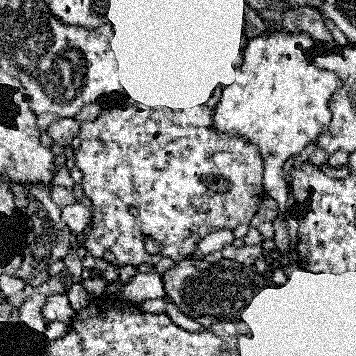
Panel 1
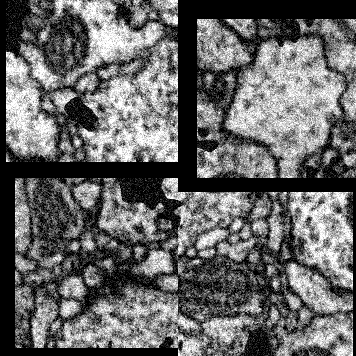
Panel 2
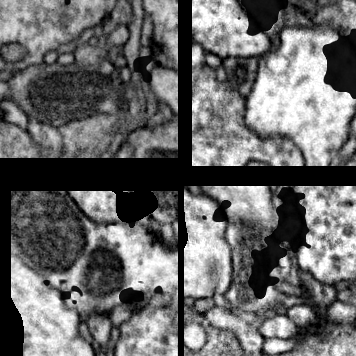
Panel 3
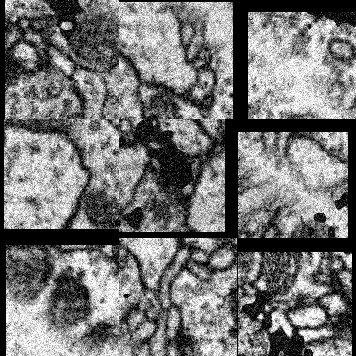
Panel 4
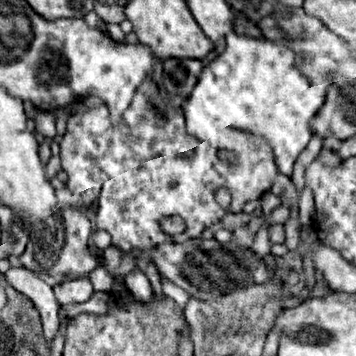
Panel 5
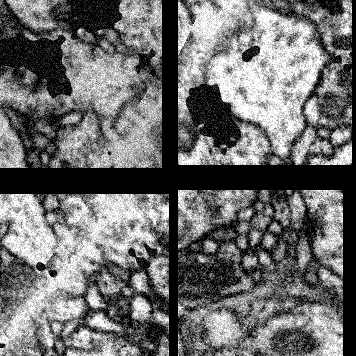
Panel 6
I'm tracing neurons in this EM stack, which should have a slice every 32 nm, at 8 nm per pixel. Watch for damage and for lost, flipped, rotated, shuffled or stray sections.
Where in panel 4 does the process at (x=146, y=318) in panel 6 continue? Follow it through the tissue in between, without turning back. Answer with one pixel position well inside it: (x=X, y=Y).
(x=24, y=53)

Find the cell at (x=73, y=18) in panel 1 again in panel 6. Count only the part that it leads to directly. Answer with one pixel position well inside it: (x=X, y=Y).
(x=42, y=2)

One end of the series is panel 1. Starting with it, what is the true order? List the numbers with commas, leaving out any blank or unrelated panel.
1, 2, 3, 4, 5, 6

